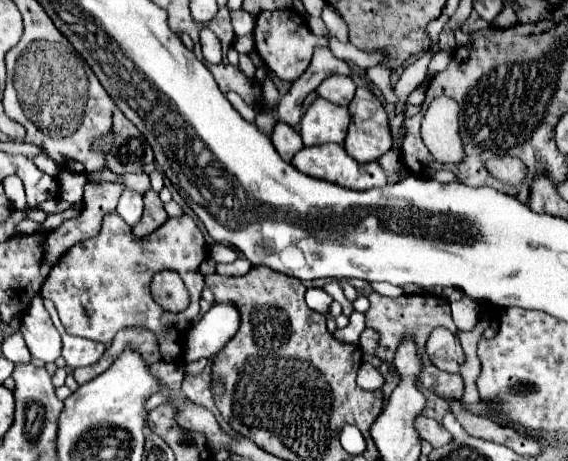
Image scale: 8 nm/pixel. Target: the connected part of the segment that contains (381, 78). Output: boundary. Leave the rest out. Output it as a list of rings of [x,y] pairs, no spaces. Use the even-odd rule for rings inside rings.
[[[369,67],[365,73],[383,91],[383,95],[385,95],[387,101],[391,101],[391,103],[397,101],[395,95],[393,95],[393,89],[391,89],[391,71],[387,71],[383,67]]]

